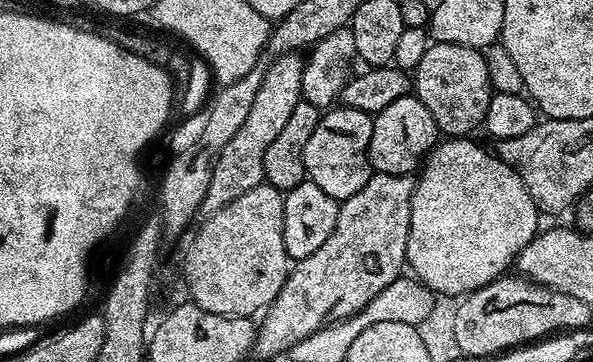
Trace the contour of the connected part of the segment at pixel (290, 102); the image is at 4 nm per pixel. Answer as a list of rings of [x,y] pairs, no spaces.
[[[299,54],[277,55],[269,62],[262,77],[262,86],[258,89],[258,94],[254,97],[254,105],[250,113],[246,116],[246,121],[242,124],[242,129],[226,141],[222,153],[216,159],[216,164],[210,177],[210,189],[206,189],[206,201],[203,205],[205,212],[211,213],[230,205],[242,193],[250,193],[258,184],[265,182],[264,158],[266,149],[270,149],[270,144],[274,137],[284,126],[286,120],[290,118],[290,113],[294,113],[294,105],[301,103],[302,77],[305,67],[305,60],[299,59]]]

